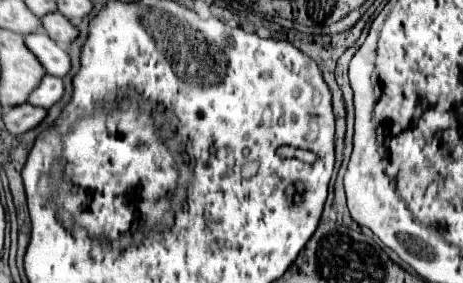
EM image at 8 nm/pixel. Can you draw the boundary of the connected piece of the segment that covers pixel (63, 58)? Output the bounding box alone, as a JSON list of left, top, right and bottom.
[25,32,71,78]

